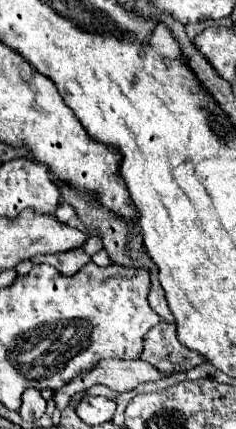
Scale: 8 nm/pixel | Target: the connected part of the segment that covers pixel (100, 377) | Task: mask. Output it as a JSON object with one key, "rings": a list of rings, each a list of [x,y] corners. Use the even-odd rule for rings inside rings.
{"rings":[[[109,359],[107,363],[101,363],[99,367],[95,367],[95,371],[91,371],[91,375],[83,375],[83,379],[73,379],[73,383],[63,387],[63,391],[55,391],[53,399],[55,399],[57,409],[63,409],[75,393],[87,391],[89,387],[93,387],[97,383],[123,393],[123,391],[135,389],[139,383],[161,381],[167,377],[181,377],[181,373],[157,371],[155,367],[151,367],[149,363],[145,363],[141,359],[137,359],[137,361]]]}

